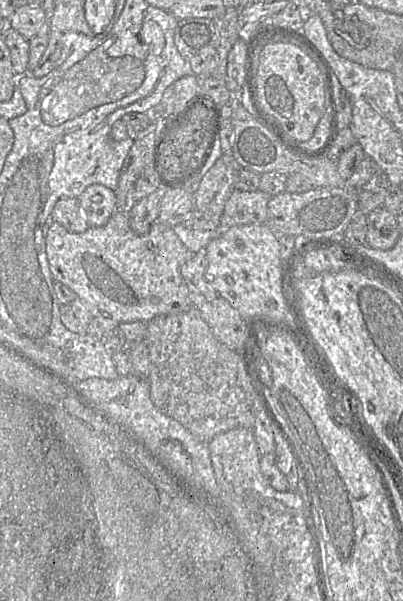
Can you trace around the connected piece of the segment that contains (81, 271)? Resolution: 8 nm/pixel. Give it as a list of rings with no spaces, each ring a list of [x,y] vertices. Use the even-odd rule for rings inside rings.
[[[116,210],[106,225],[89,227],[82,233],[71,233],[62,225],[52,222],[45,237],[49,268],[53,278],[74,291],[92,317],[106,331],[122,322],[149,322],[156,316],[180,312],[190,307],[190,292],[181,274],[181,267],[194,253],[172,230],[172,227],[155,222],[148,233],[135,234],[129,224],[128,210]]]

